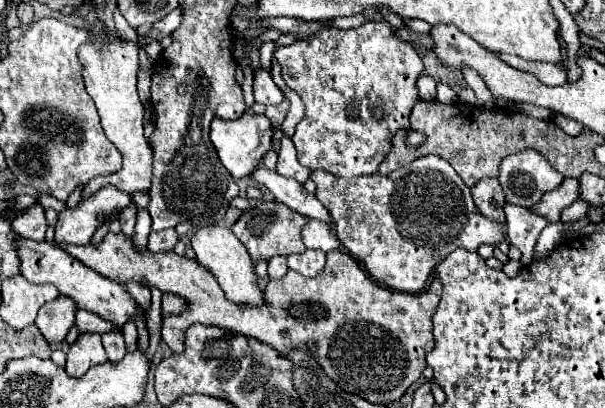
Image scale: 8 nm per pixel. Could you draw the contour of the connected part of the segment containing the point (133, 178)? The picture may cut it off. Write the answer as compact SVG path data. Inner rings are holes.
M94 20L84 30L88 32L90 40L80 46L78 58L82 64L82 78L86 84L86 92L92 96L92 100L98 108L98 114L102 118L102 128L104 128L108 140L114 142L116 148L120 150L124 164L118 172L114 172L110 176L92 178L92 182L88 182L82 190L82 200L90 198L90 194L94 194L96 190L100 190L108 184L124 190L130 196L134 192L148 194L150 184L152 184L152 148L144 136L144 128L142 128L144 108L138 100L138 92L136 92L138 44L136 42L130 44L126 40L116 38L116 34L110 32L102 20Z

